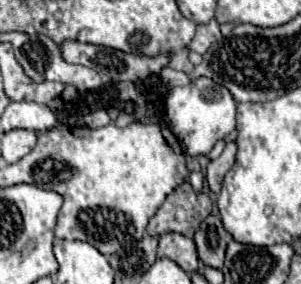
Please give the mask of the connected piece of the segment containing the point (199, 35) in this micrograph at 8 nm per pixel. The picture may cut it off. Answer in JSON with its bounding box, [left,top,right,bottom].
[190,18,220,54]

